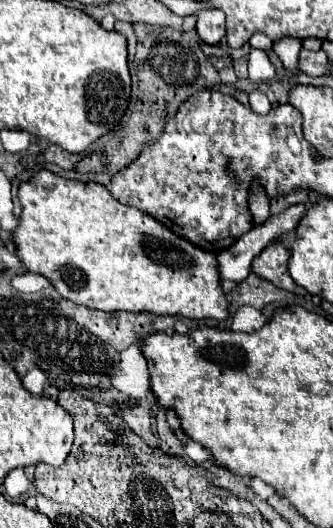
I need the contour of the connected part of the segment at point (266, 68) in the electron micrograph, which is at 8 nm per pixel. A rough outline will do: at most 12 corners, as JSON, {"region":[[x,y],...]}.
{"region":[[264,51],[249,52],[248,72],[253,81],[282,82],[284,72]]}

